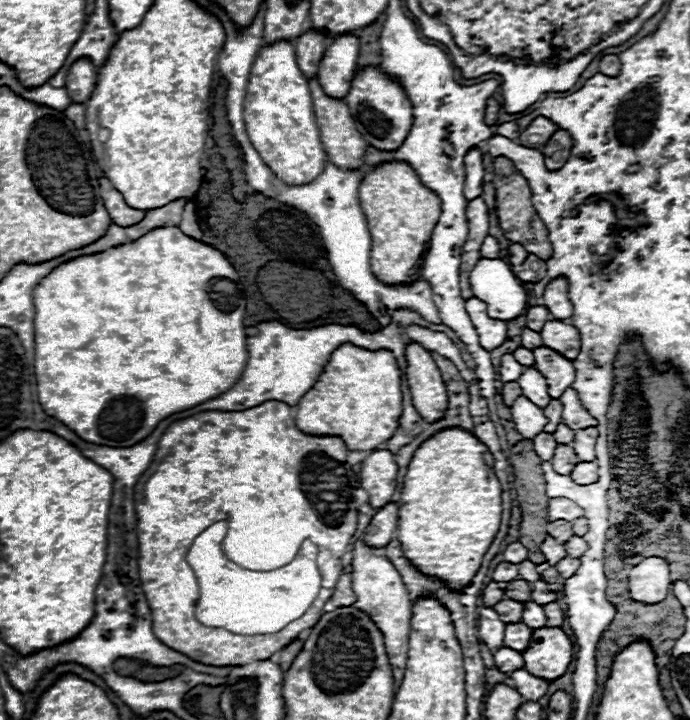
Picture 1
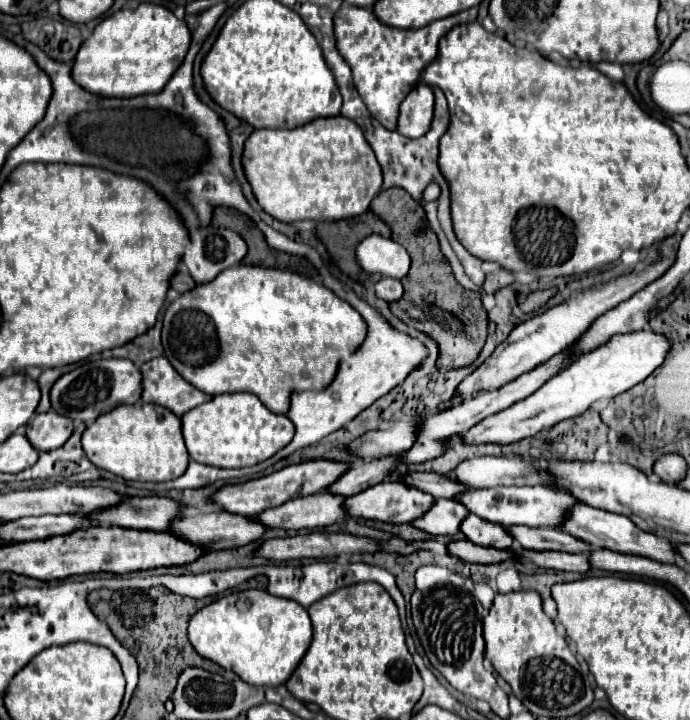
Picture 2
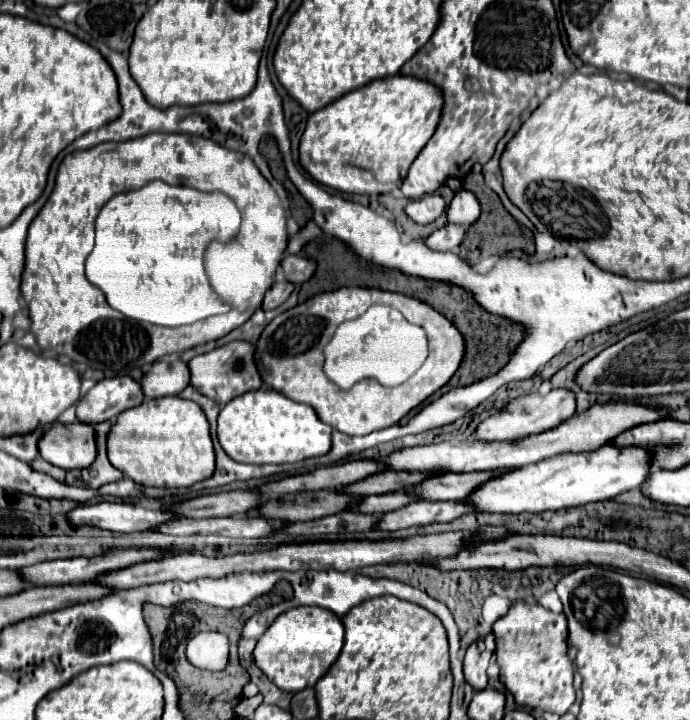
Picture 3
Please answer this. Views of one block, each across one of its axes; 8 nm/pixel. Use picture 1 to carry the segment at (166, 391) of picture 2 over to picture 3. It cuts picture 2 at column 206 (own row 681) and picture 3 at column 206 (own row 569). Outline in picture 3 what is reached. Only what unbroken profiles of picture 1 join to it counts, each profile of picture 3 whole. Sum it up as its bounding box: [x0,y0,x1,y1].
[188,340,264,406]

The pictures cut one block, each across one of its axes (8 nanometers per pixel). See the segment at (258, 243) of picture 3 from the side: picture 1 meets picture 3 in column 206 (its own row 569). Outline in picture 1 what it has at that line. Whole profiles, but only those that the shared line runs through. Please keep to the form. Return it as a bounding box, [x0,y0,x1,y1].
[134,402,358,666]

